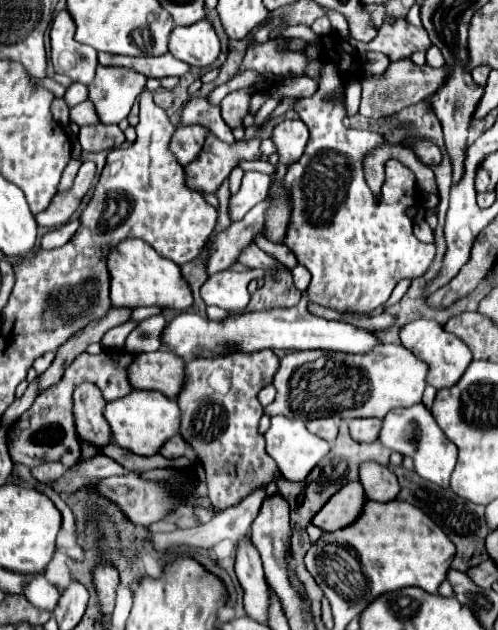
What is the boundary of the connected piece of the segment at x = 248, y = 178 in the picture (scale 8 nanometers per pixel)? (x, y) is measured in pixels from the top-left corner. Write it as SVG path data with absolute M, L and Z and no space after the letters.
M258 171L244 173L240 191L236 195L232 195L232 199L230 199L232 221L242 219L254 205L264 201L268 197L270 183L272 183L270 175L264 175L264 173L258 173Z

